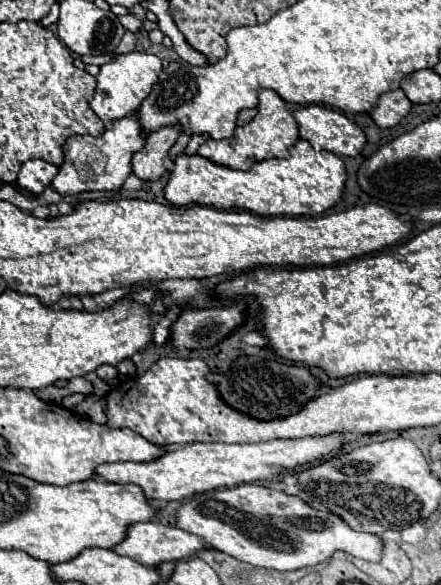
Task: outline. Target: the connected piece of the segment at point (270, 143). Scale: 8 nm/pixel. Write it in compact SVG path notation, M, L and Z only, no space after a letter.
M262 89L258 93L256 109L258 109L258 113L248 125L236 127L236 131L230 139L222 139L222 141L208 139L206 143L200 145L198 155L206 157L208 161L212 161L216 165L222 165L228 169L238 169L238 171L250 171L250 167L256 161L264 161L264 159L272 159L272 157L288 157L290 147L298 141L298 125L296 125L292 113L286 109L284 99L272 89Z

